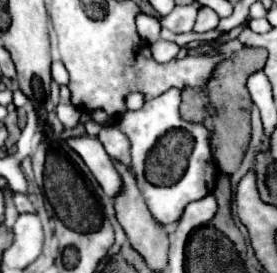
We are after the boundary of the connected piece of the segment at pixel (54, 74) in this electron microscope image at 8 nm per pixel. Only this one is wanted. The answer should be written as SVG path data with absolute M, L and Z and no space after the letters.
M55 61L55 63L51 65L51 79L53 79L57 85L68 85L69 73L61 61Z

